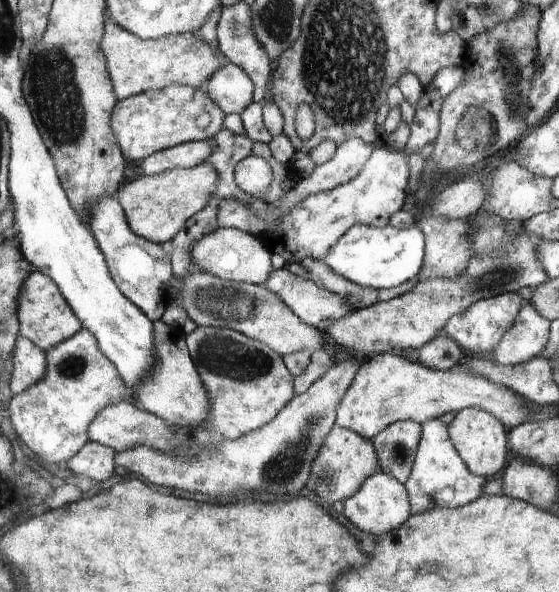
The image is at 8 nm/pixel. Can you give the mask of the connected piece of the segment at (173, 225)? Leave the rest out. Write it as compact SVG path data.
M205 162L194 168L172 168L158 176L138 175L116 192L126 213L126 222L140 238L166 246L185 226L185 222L205 208L217 190L218 171Z

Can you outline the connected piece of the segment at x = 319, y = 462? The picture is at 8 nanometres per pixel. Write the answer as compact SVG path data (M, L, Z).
M335 424L325 438L324 444L318 450L316 460L313 462L312 476L307 487L322 500L332 502L344 502L361 490L361 486L373 474L381 470L378 462L376 447L373 441L362 438L353 430Z

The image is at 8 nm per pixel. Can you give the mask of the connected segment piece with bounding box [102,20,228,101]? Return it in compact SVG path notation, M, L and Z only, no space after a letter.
M112 20L105 21L105 36L102 52L109 63L110 78L113 79L114 94L117 100L145 93L147 90L162 90L173 84L205 89L210 76L228 63L220 51L212 50L197 33L184 33L165 36L154 40L142 40L116 26Z

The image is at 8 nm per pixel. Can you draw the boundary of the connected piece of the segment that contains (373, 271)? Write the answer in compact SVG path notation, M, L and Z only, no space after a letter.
M354 225L322 260L332 272L345 280L376 289L396 288L414 280L425 260L425 235L418 227L398 230L392 225L384 228Z

